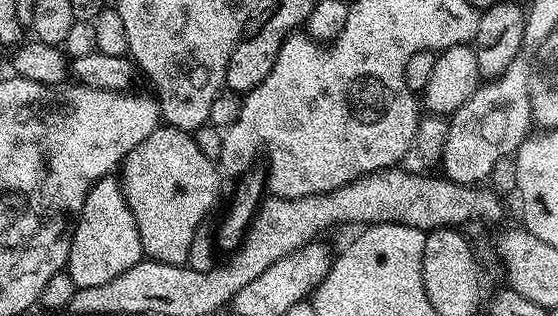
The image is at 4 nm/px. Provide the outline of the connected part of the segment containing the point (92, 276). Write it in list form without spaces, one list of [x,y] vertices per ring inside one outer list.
[[[115,176],[97,180],[97,184],[89,188],[89,196],[85,196],[85,204],[81,204],[65,273],[73,276],[76,288],[93,288],[93,284],[105,284],[121,276],[121,272],[133,268],[133,264],[144,261],[144,258],[141,236],[123,194],[122,181]]]

